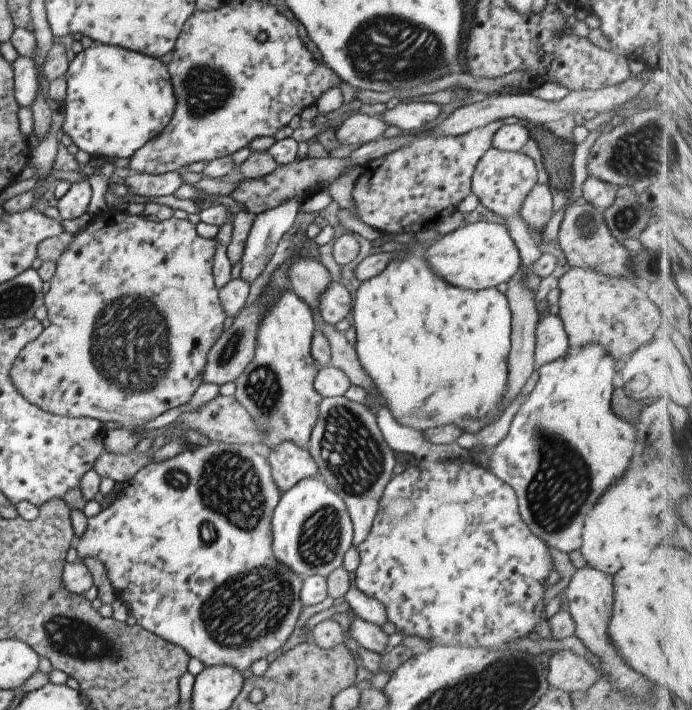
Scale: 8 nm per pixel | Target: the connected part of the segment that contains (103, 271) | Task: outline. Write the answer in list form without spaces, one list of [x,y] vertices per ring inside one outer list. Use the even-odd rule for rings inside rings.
[[[114,208],[99,213],[87,228],[73,234],[70,246],[56,262],[55,273],[50,280],[50,289],[45,294],[50,326],[45,328],[36,340],[29,342],[13,362],[11,377],[17,391],[43,411],[61,417],[92,417],[103,423],[118,422],[127,428],[145,425],[166,411],[185,405],[203,383],[208,353],[223,333],[224,320],[227,317],[213,277],[213,260],[216,251],[217,244],[210,239],[200,237],[195,224],[189,219],[176,219],[172,216],[166,220],[153,221],[141,214],[130,215]]]

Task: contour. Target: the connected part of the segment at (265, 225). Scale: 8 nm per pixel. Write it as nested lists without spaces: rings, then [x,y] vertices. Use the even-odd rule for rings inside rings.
[[[290,199],[287,203],[256,215],[240,261],[240,279],[251,286],[264,272],[266,264],[276,254],[278,243],[292,235],[292,226],[296,224],[296,214],[301,204],[302,201],[298,199]]]

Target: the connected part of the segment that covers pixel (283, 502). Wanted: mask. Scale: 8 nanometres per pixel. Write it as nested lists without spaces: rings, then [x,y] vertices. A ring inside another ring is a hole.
[[[320,476],[302,479],[291,489],[280,495],[272,516],[272,538],[274,556],[283,565],[297,573],[302,580],[312,575],[326,578],[342,566],[344,553],[353,544],[353,524],[344,501],[324,482]]]

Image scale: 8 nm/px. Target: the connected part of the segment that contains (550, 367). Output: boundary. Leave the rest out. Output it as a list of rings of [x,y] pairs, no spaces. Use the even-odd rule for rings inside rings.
[[[590,342],[582,348],[570,350],[568,354],[557,361],[542,365],[537,370],[540,375],[539,380],[535,388],[528,394],[528,397],[525,398],[520,408],[518,408],[510,424],[508,435],[493,451],[489,452],[490,471],[516,491],[522,520],[528,525],[532,534],[535,534],[540,540],[543,540],[548,547],[556,548],[556,550],[562,552],[569,553],[581,549],[583,543],[581,532],[583,524],[585,523],[586,514],[594,508],[594,504],[598,502],[598,498],[600,498],[616,480],[620,480],[620,478],[624,476],[626,468],[630,466],[631,460],[634,458],[634,454],[636,454],[636,450],[648,431],[648,427],[630,424],[618,418],[612,412],[611,396],[615,389],[612,385],[612,378],[614,378],[614,363],[616,361],[616,357],[612,357],[598,342]]]

